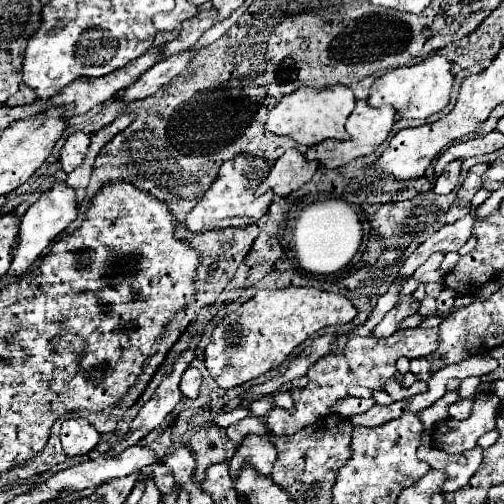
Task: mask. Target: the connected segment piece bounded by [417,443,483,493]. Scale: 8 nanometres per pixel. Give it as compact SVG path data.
M423 443L417 449L417 455L419 455L419 459L427 461L433 469L441 469L447 473L447 481L443 485L445 493L447 491L451 493L451 491L465 487L483 461L483 449L481 447L467 451L467 455L465 453L463 455L447 455L445 451L431 447L431 443Z

